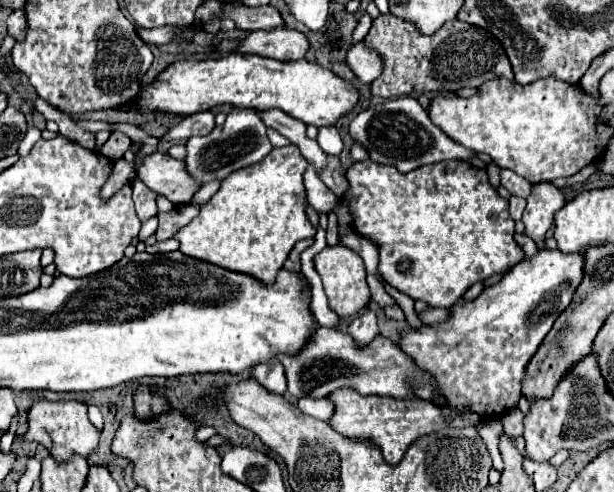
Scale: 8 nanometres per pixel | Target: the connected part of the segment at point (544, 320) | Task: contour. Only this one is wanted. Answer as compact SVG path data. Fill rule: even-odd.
M543 249L537 251L533 259L517 263L499 283L487 287L473 301L459 299L451 311L449 319L443 323L421 325L419 329L403 329L399 347L405 355L413 357L417 369L429 373L433 377L431 383L413 385L413 393L425 401L433 401L435 389L439 391L441 401L451 409L471 409L483 419L495 419L517 407L521 399L521 381L525 377L525 369L531 357L537 353L541 341L549 333L551 325L559 317L559 313L569 305L577 285L581 283L581 257L583 255L567 255L561 251Z

